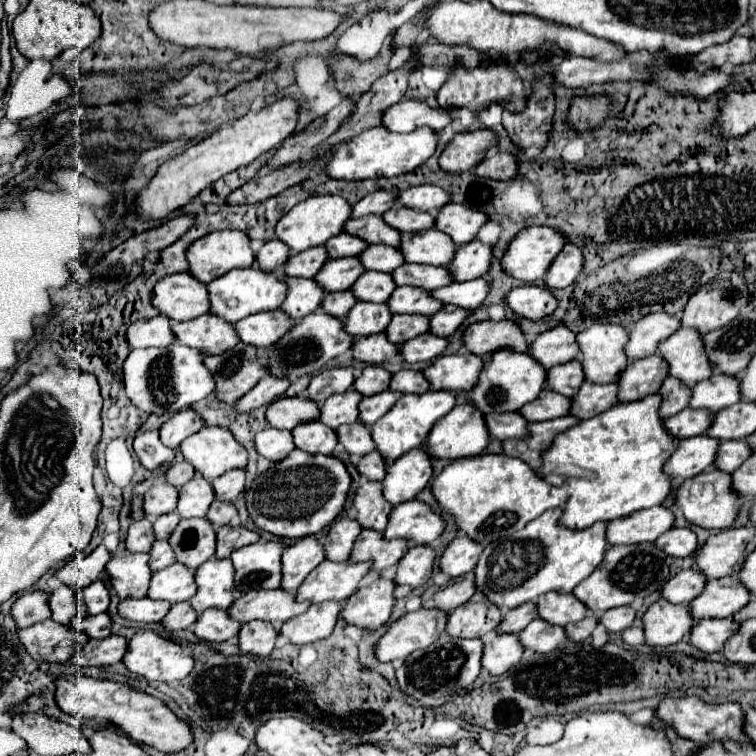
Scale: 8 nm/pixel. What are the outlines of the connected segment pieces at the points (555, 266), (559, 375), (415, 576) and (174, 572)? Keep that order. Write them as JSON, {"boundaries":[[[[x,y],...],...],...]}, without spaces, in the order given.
{"boundaries":[[[[565,244],[561,254],[551,262],[547,274],[545,274],[545,284],[547,288],[567,288],[575,282],[575,278],[583,272],[583,254],[581,248],[575,244]]],[[[577,360],[553,366],[547,370],[547,388],[553,392],[559,392],[567,398],[573,398],[577,394],[579,386],[585,382],[585,374],[581,372],[581,364]]],[[[411,546],[399,560],[393,582],[397,586],[405,584],[409,588],[419,588],[429,580],[433,562],[435,562],[435,552],[431,546]]],[[[175,562],[173,566],[167,566],[165,570],[153,572],[147,598],[165,600],[171,604],[191,600],[193,594],[197,592],[193,574],[195,574],[193,570],[189,570],[187,566],[183,566],[179,562]]]]}

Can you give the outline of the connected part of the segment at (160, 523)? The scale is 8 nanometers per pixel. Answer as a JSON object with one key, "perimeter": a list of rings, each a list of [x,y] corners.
{"perimeter":[[[171,512],[171,514],[163,514],[159,518],[153,520],[153,532],[155,532],[155,538],[157,540],[167,540],[169,534],[175,530],[175,526],[179,524],[179,514],[177,512]]]}

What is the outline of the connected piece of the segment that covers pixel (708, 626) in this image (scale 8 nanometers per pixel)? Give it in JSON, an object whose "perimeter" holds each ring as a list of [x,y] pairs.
{"perimeter":[[[703,618],[701,622],[695,622],[691,632],[689,632],[689,644],[695,646],[697,650],[711,654],[719,652],[721,646],[729,636],[737,632],[739,624],[731,618],[717,620],[717,618]]]}

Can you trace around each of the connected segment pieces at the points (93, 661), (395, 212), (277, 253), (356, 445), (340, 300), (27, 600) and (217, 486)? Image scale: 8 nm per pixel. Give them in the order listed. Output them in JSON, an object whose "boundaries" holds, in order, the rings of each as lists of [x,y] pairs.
{"boundaries":[[[[109,636],[103,640],[87,640],[79,646],[79,650],[71,656],[75,666],[109,666],[121,662],[127,652],[127,638]]],[[[393,206],[393,210],[387,210],[381,218],[399,232],[429,230],[429,228],[433,228],[433,222],[435,222],[435,218],[431,214],[403,208],[403,206]]],[[[269,240],[261,246],[259,252],[255,252],[255,260],[261,270],[265,272],[279,272],[289,258],[289,248],[281,240]]],[[[353,422],[349,426],[339,426],[335,430],[335,434],[337,434],[337,440],[345,446],[345,450],[349,454],[365,456],[365,454],[375,450],[375,442],[369,434],[369,428],[361,422]]],[[[349,290],[327,292],[321,302],[321,310],[325,310],[325,314],[329,314],[329,316],[345,318],[345,314],[353,308],[355,302],[357,302],[357,298]]],[[[41,590],[25,592],[11,606],[11,614],[13,614],[13,620],[17,622],[19,628],[27,628],[35,622],[43,622],[43,620],[51,618],[51,610],[49,610],[49,604],[47,604],[47,594],[41,592]]],[[[243,468],[229,470],[221,478],[215,478],[211,482],[211,486],[215,490],[215,498],[231,504],[231,502],[235,502],[239,498],[239,494],[243,494],[243,488],[245,488],[245,470]]]]}

